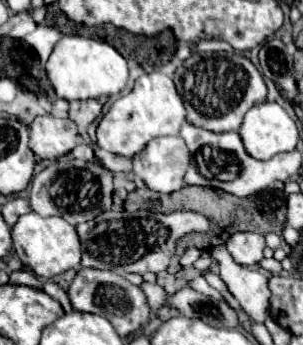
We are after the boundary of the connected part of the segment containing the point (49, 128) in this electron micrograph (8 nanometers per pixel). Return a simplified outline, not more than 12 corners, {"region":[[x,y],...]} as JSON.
{"region":[[35,117],[29,147],[39,159],[67,155],[79,141],[71,119]]}

